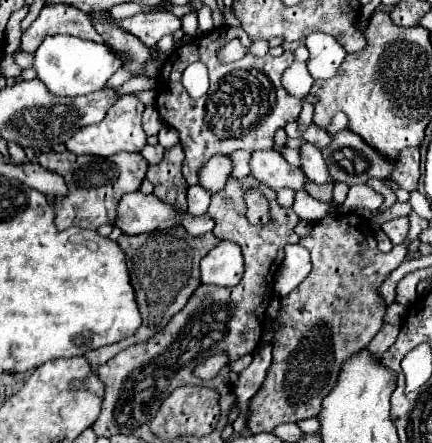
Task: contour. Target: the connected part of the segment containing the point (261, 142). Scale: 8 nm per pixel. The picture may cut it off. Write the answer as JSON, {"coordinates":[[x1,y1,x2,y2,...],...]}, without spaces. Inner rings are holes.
{"coordinates":[[218,27,212,29,212,33,196,37,196,41,176,49,158,77,156,109,160,111,162,121,180,133,180,143,185,152,182,174,189,186,199,184,200,169,210,157,218,153,228,155,236,149,272,149,274,133,278,129,284,129,290,121,296,121,302,111,302,101,298,97,292,97,282,87,282,73,292,65,294,55,290,51,280,57,256,57,252,53,246,53,240,61,222,65,216,59,216,51,234,37,238,37,244,47,250,47,250,39,242,27],[192,61,202,61,210,71,210,89,200,99,192,99,184,85,180,85,182,71]]}

